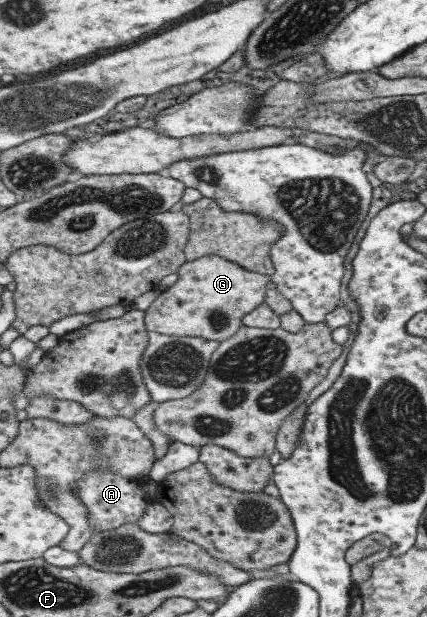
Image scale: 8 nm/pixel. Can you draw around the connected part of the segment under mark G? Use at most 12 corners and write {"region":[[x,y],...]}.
{"region":[[224,257],[179,266],[149,332],[225,341],[271,277]]}

